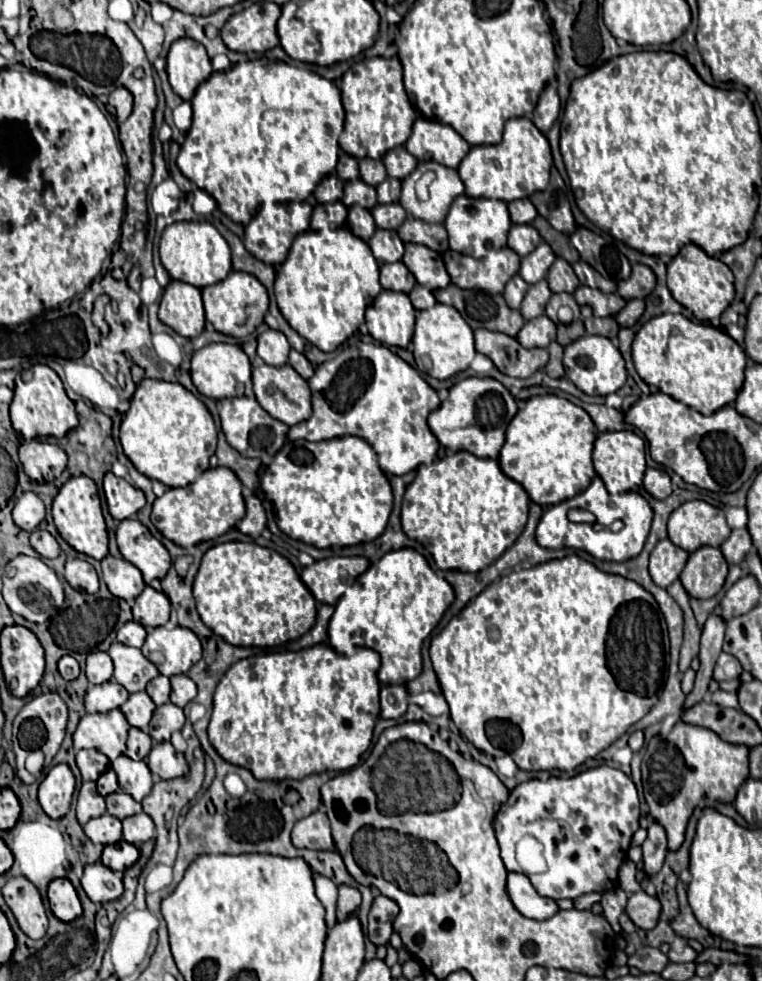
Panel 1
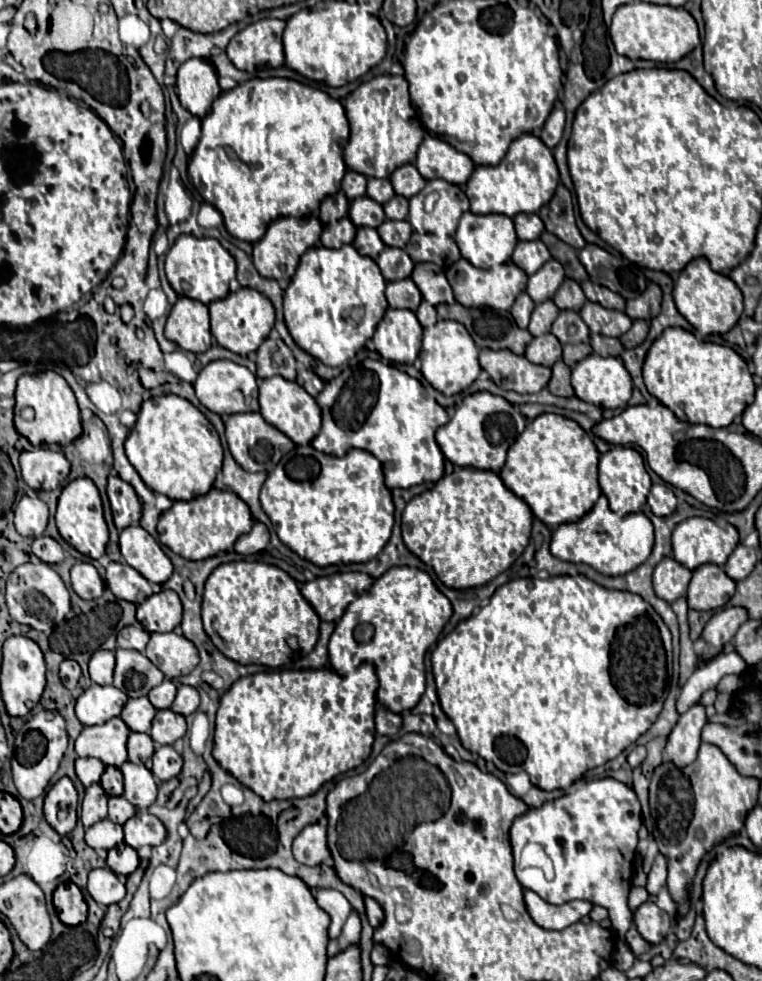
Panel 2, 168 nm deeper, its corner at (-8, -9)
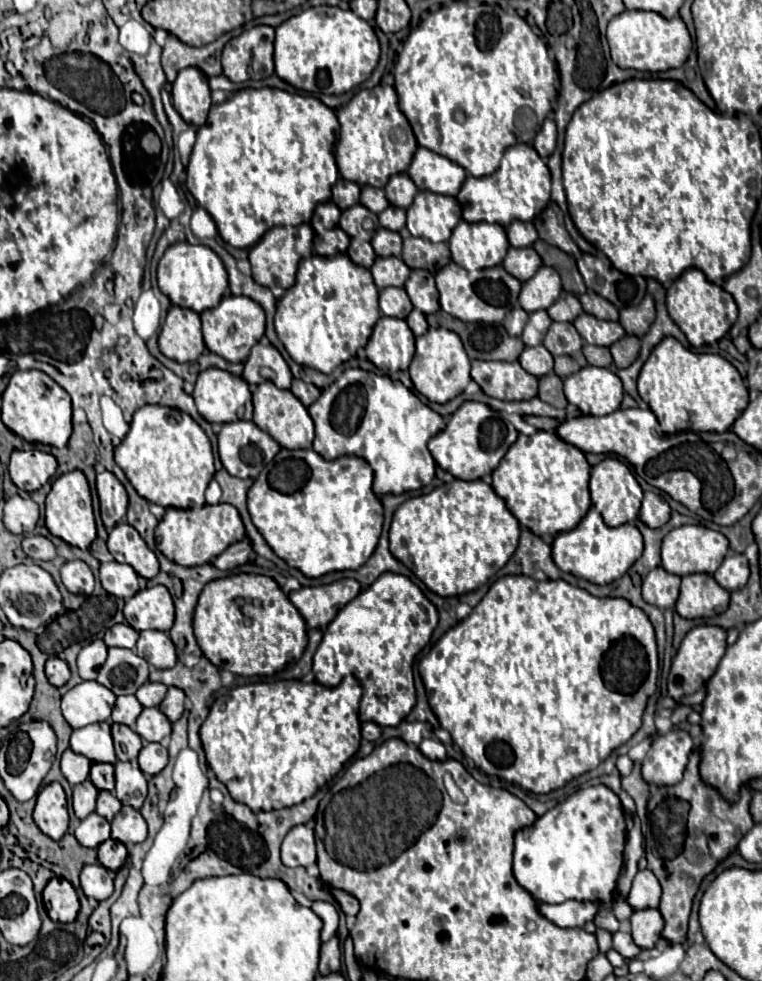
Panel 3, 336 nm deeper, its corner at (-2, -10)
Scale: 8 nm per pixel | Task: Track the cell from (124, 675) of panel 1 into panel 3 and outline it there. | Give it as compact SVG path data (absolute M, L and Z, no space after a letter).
M111 647L107 661L101 665L95 681L111 689L115 695L129 695L147 683L147 677L149 665L143 657L131 649Z

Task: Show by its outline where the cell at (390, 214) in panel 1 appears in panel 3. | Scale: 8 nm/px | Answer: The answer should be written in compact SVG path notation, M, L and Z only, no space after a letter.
M375 229L371 245L379 257L401 257L401 235L389 229Z

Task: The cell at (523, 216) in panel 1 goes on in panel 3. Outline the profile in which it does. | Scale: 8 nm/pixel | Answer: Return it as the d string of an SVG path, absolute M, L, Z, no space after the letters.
M513 221L507 227L507 239L511 247L531 247L537 239L537 231L529 221Z

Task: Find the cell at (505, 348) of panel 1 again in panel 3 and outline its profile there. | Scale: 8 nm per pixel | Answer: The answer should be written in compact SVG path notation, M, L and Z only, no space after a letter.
M473 361L471 379L485 395L501 401L527 401L537 397L539 379L531 377L517 361Z

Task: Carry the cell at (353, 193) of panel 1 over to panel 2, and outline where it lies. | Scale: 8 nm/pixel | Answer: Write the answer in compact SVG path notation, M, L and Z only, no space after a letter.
M361 196L357 200L351 200L349 218L353 220L355 226L377 228L385 220L385 212L383 212L383 206L381 204L377 204L369 196Z

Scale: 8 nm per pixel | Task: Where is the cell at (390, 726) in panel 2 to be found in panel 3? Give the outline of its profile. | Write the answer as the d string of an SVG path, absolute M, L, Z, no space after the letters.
M363 723L361 735L363 735L365 741L377 741L381 737L381 727L375 725L375 723Z

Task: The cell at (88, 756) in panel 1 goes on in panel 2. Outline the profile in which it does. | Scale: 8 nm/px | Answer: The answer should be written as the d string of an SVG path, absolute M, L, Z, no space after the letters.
M77 758L75 762L75 772L79 776L79 780L83 782L85 788L89 788L91 784L97 784L105 772L105 764L101 764L101 760L97 758Z

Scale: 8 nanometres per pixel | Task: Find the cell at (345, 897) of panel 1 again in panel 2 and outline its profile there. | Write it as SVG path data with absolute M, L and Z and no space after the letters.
M351 910L351 916L347 918L347 922L343 926L341 936L337 938L337 944L335 946L331 944L331 950L327 950L329 956L335 956L337 952L345 950L351 944L357 944L359 938L361 938L361 920L359 920L359 914L355 910Z

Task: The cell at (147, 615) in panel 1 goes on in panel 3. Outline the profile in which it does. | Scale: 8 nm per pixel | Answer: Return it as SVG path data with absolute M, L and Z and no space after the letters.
M155 585L155 587L137 591L131 599L125 601L123 613L125 613L125 619L129 621L129 625L137 631L157 629L157 631L167 633L171 629L173 617L175 617L173 599L163 585Z

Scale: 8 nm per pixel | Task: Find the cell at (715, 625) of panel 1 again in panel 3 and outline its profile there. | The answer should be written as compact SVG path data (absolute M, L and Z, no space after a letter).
M673 731L659 735L647 757L641 763L641 777L649 785L675 785L681 781L687 759L693 751L693 741L685 731Z

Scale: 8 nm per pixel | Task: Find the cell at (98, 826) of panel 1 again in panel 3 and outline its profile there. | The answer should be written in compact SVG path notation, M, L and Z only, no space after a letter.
M91 813L77 825L75 837L83 847L99 847L103 841L111 837L109 821L97 813Z

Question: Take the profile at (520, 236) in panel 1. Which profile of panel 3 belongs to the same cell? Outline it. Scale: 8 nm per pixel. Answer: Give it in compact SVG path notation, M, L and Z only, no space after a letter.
M527 247L527 249L509 249L507 257L503 259L503 267L515 279L527 281L541 267L541 257L535 253L533 247Z

